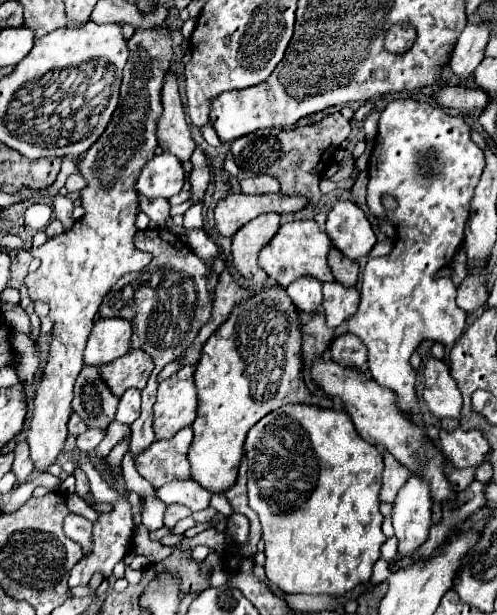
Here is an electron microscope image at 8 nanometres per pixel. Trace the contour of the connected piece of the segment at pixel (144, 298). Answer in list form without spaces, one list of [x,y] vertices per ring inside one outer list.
[[[144,229],[138,231],[136,247],[142,251],[152,251],[154,259],[150,265],[144,267],[142,273],[126,275],[122,277],[110,293],[104,297],[100,305],[102,317],[120,317],[132,323],[132,347],[146,351],[154,359],[154,371],[148,381],[148,385],[142,389],[142,413],[140,417],[130,425],[130,453],[138,455],[146,451],[154,443],[154,431],[152,431],[152,405],[156,401],[156,375],[158,371],[180,357],[198,335],[200,327],[206,325],[214,311],[214,299],[208,291],[208,279],[210,273],[220,275],[224,271],[224,259],[218,255],[212,259],[212,265],[202,261],[198,255],[192,253],[192,249],[172,231],[166,229]]]

